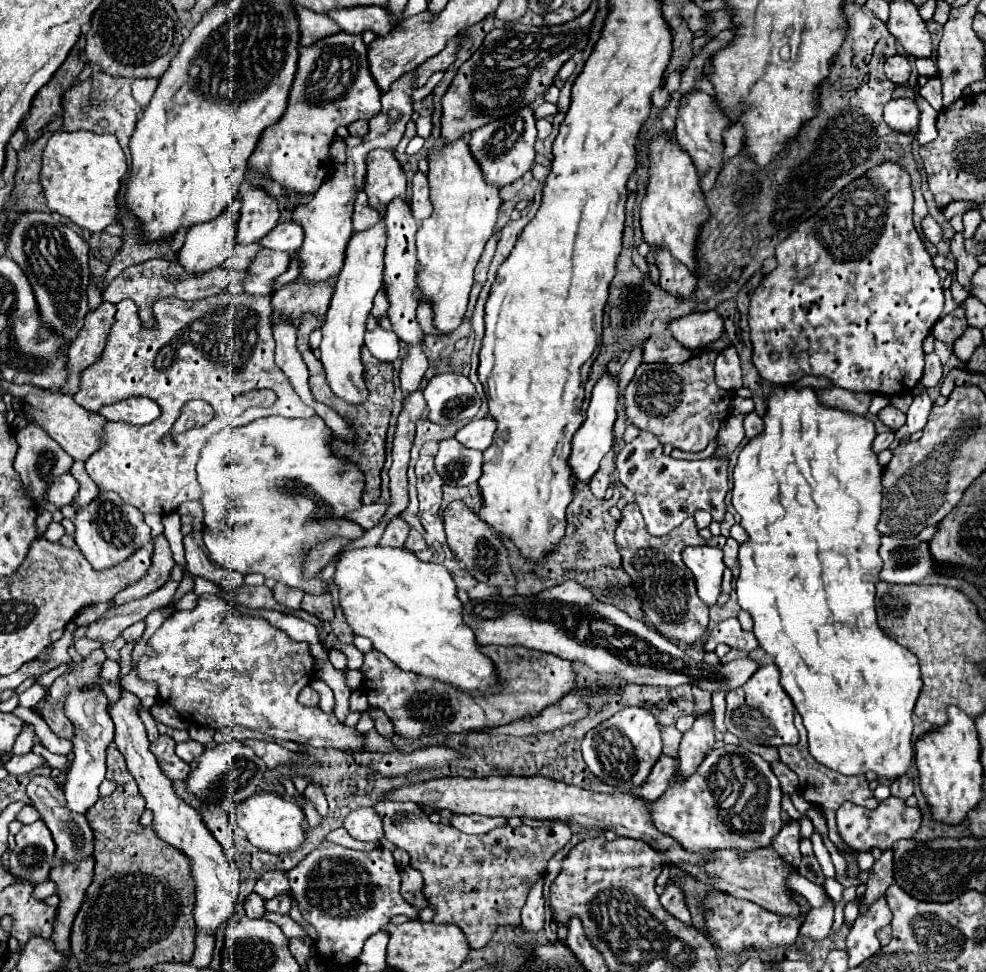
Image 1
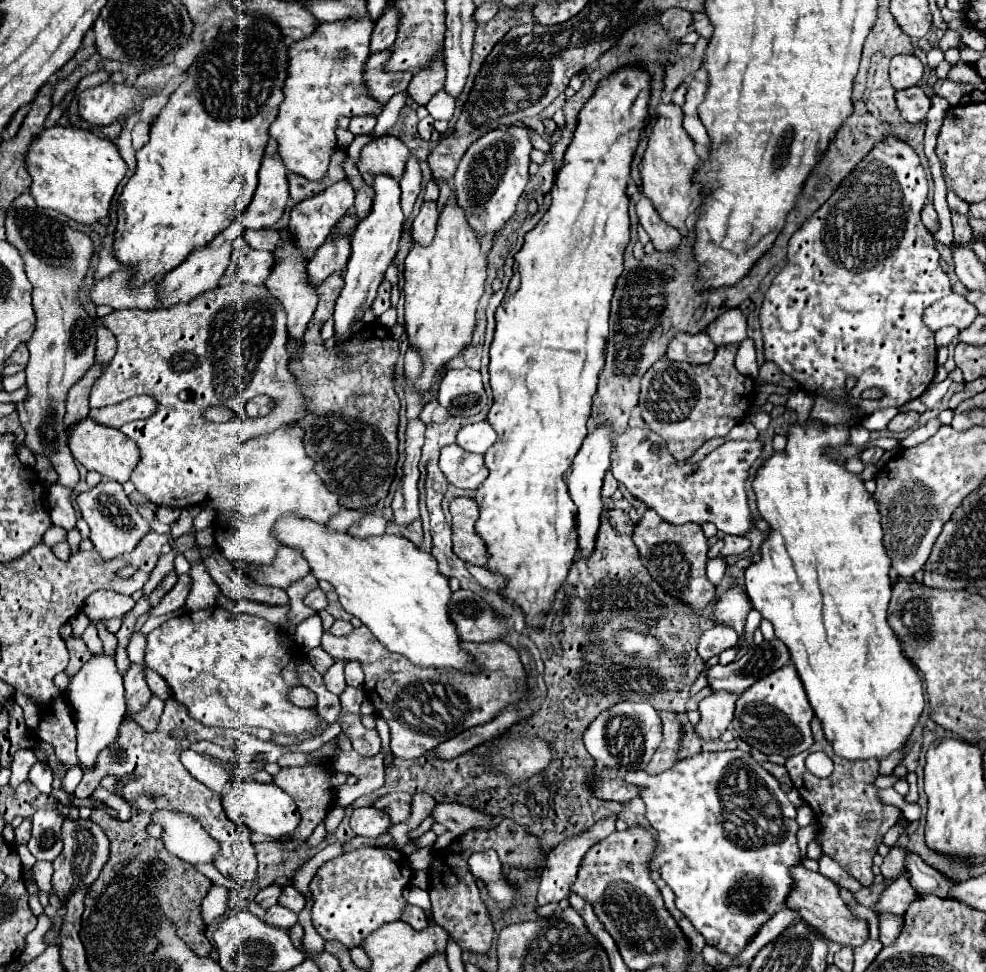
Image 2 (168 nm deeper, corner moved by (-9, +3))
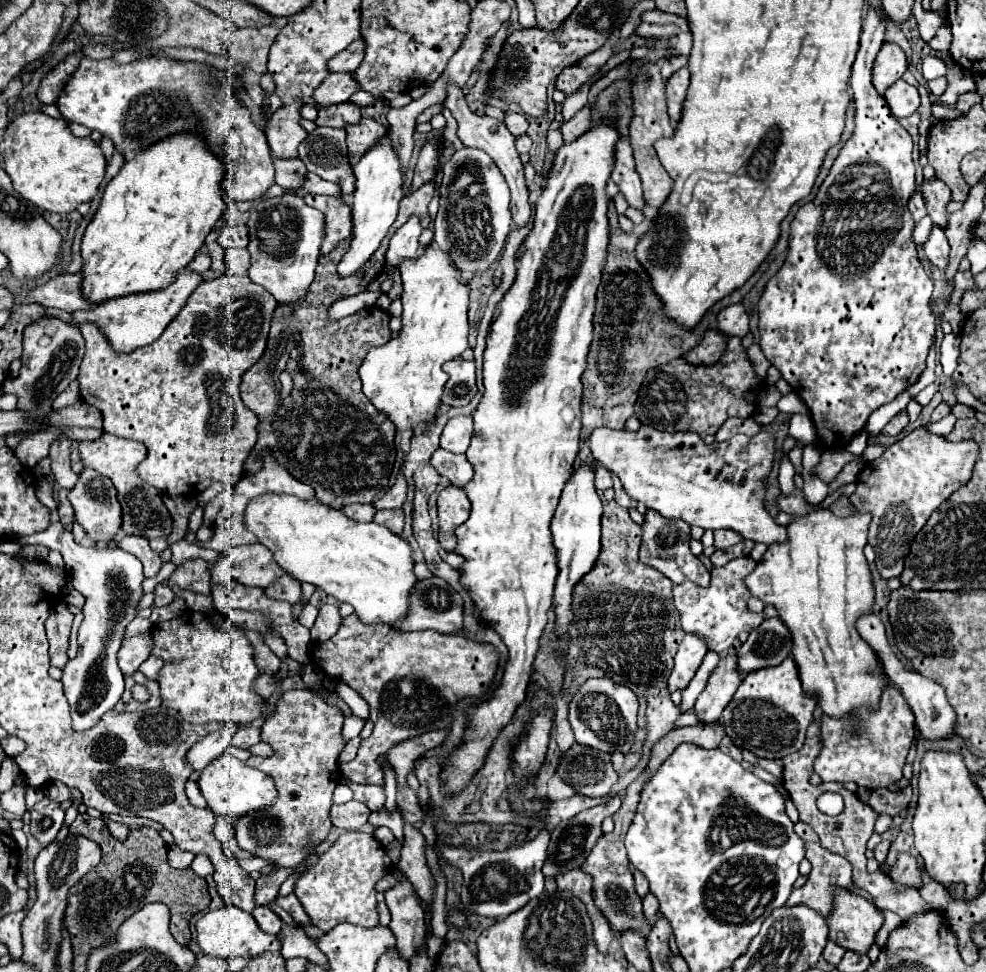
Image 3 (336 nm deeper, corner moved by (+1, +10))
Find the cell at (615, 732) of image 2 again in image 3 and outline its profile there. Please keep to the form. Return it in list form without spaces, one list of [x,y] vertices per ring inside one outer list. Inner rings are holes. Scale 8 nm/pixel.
[[[588,679],[570,703],[570,725],[576,735],[576,743],[604,751],[604,753],[628,753],[638,733],[636,725],[638,697],[632,689],[618,685],[610,679]]]

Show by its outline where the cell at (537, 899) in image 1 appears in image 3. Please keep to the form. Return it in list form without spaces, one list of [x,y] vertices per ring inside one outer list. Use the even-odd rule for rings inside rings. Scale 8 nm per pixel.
[[[610,799],[608,803],[602,803],[598,807],[592,807],[588,811],[582,811],[578,813],[576,817],[568,819],[568,821],[562,821],[560,825],[556,825],[552,831],[550,831],[550,845],[548,845],[548,857],[546,857],[546,863],[542,867],[542,873],[546,879],[556,879],[560,873],[566,873],[566,871],[572,871],[572,869],[578,869],[586,855],[590,855],[596,839],[602,835],[602,821],[604,817],[610,817],[618,811],[620,807],[620,799]]]

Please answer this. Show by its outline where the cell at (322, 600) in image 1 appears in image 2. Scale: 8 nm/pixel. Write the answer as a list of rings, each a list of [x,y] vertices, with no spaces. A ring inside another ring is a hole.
[[[316,588],[316,590],[310,590],[310,592],[304,596],[304,604],[318,612],[318,610],[324,610],[324,608],[326,608],[328,600],[326,600],[326,594],[324,594],[320,588]]]

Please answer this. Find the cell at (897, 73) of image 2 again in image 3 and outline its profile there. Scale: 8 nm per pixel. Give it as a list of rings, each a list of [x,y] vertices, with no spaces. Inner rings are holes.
[[[882,45],[874,69],[872,69],[872,83],[878,93],[884,93],[890,85],[894,85],[908,69],[908,61],[904,51],[898,45]]]

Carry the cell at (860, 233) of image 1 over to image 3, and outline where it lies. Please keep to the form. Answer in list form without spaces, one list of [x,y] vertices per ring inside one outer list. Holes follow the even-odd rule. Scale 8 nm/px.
[[[872,9],[866,11],[864,17],[864,27],[862,27],[862,37],[860,37],[860,49],[852,67],[852,89],[854,89],[854,101],[856,101],[856,129],[852,133],[852,137],[846,141],[846,145],[842,147],[838,159],[834,161],[828,177],[824,179],[824,183],[818,189],[818,195],[802,205],[794,217],[794,221],[790,223],[790,241],[788,241],[788,255],[782,263],[782,267],[778,269],[778,273],[766,283],[766,289],[758,301],[758,331],[760,331],[760,349],[766,355],[766,359],[782,373],[782,377],[790,383],[790,387],[794,389],[794,393],[808,405],[812,421],[816,425],[816,433],[818,433],[818,443],[824,449],[844,449],[846,443],[862,431],[868,415],[878,409],[884,403],[890,403],[898,393],[906,391],[910,385],[914,385],[920,377],[920,373],[926,367],[926,355],[928,349],[932,345],[932,337],[934,337],[934,329],[936,329],[936,319],[928,307],[928,301],[932,297],[934,291],[934,283],[930,279],[930,275],[924,271],[920,259],[918,259],[918,251],[916,251],[916,243],[912,241],[912,231],[914,231],[914,219],[910,217],[908,211],[908,199],[912,197],[912,193],[916,191],[916,169],[914,169],[914,161],[912,161],[912,137],[910,133],[894,119],[888,103],[884,101],[884,97],[874,89],[872,85],[872,65],[874,59],[882,47],[882,37],[884,37],[884,25],[882,25],[882,17],[878,13],[874,13]]]

